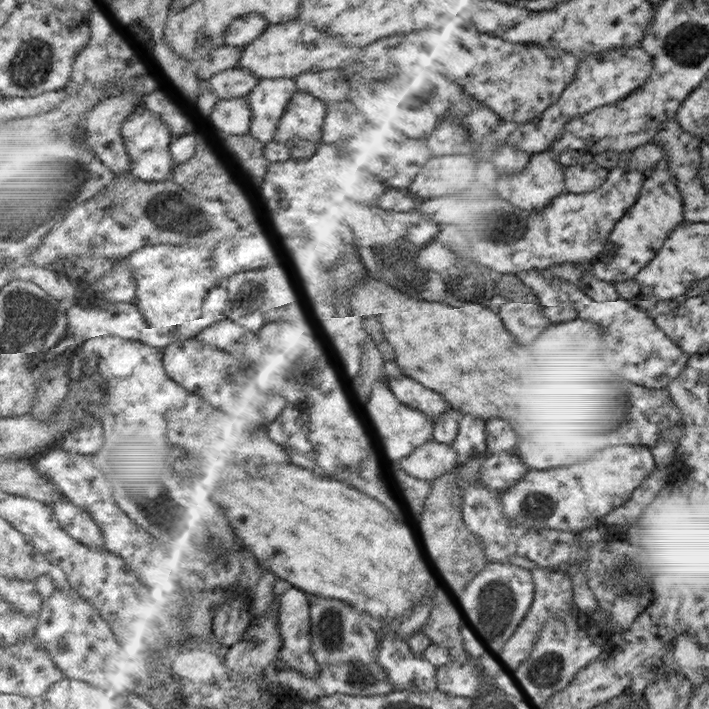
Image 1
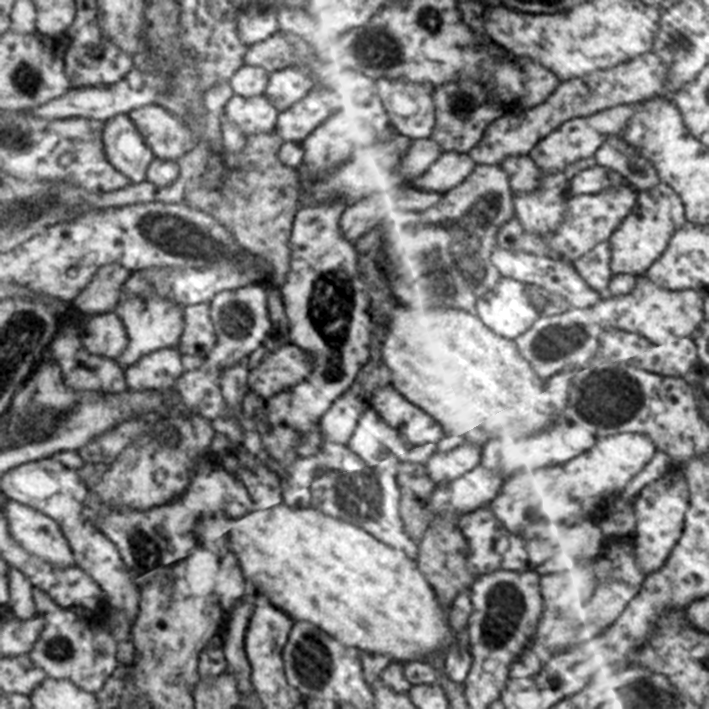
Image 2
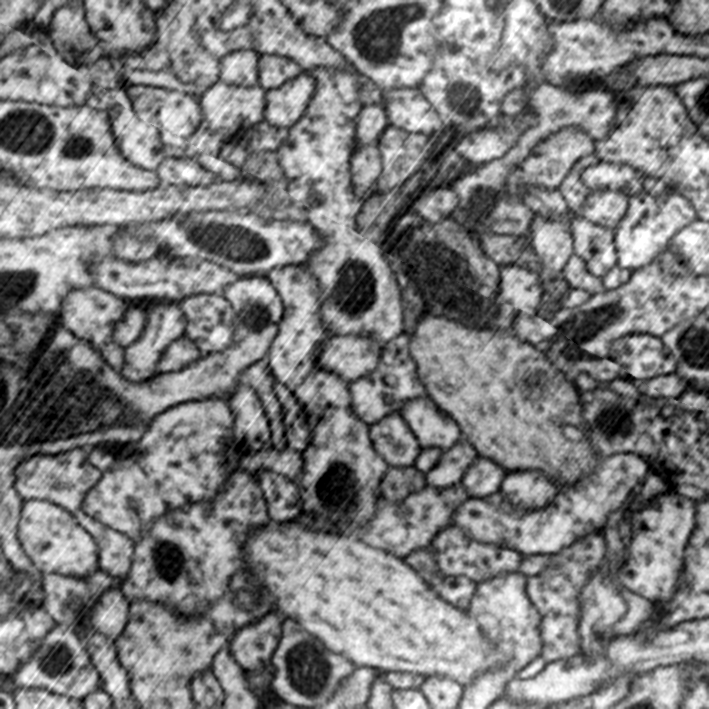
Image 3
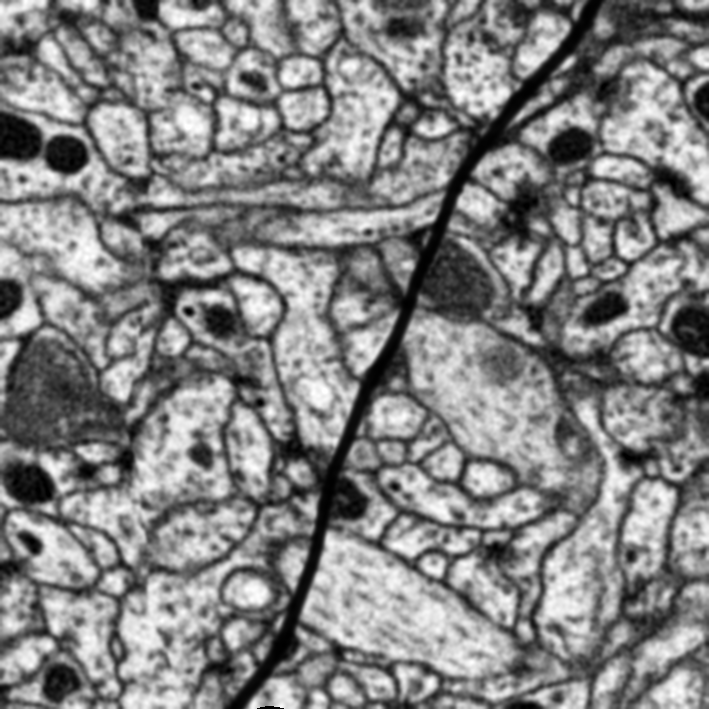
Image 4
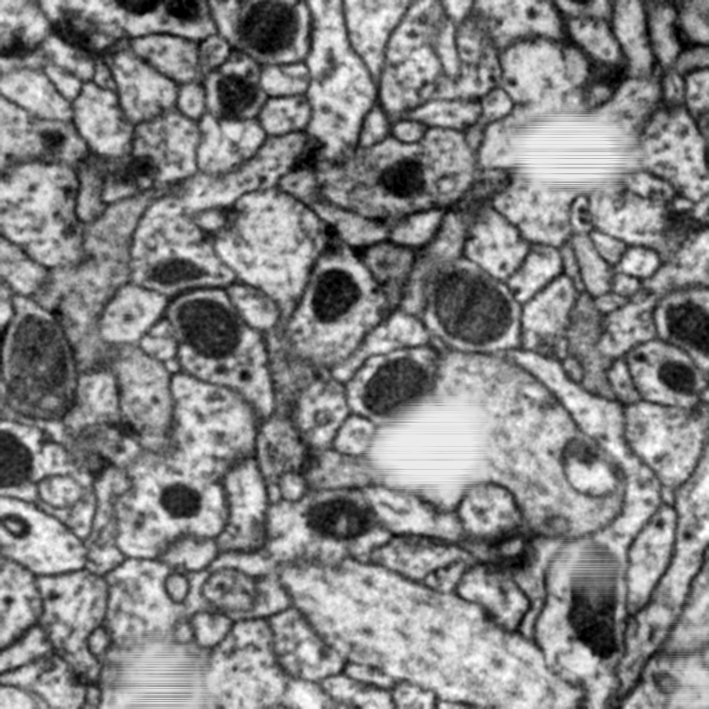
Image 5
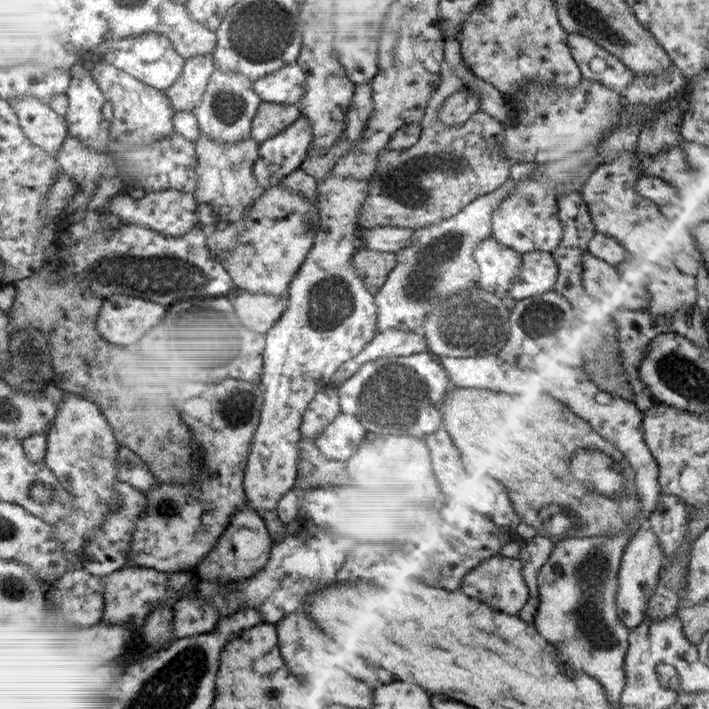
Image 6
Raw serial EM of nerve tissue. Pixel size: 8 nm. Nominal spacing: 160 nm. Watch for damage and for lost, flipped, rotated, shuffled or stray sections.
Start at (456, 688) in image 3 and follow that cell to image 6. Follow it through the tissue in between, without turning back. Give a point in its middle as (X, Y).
(395, 700)

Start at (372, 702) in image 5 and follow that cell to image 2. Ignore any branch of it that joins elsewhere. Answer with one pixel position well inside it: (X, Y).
(431, 698)

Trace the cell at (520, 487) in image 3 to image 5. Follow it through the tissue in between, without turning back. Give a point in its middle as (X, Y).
(490, 510)

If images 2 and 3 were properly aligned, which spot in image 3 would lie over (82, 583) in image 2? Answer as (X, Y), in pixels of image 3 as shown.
(104, 576)

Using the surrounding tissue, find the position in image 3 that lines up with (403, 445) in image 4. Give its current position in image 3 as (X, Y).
(432, 471)

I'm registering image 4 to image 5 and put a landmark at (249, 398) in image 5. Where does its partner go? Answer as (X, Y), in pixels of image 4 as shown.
(259, 393)

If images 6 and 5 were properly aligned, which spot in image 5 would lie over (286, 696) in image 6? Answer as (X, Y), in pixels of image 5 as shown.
(288, 690)

